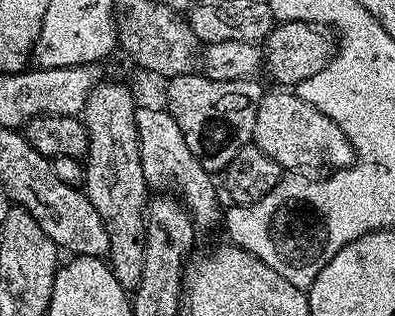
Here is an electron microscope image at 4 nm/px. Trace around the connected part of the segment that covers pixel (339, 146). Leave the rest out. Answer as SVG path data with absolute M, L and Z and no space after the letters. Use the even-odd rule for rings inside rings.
M290 90L267 91L256 110L256 130L253 143L268 158L272 158L283 170L310 170L306 168L326 168L341 170L354 162L354 148L348 142L344 130L332 122L320 110Z

